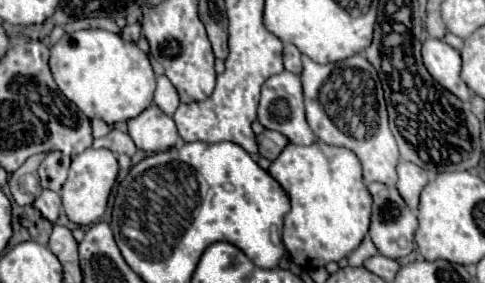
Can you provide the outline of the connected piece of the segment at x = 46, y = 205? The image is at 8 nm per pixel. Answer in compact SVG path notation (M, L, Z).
M44 190L32 204L46 220L50 222L56 222L58 220L58 214L60 214L60 194L58 192L52 192L52 190Z

